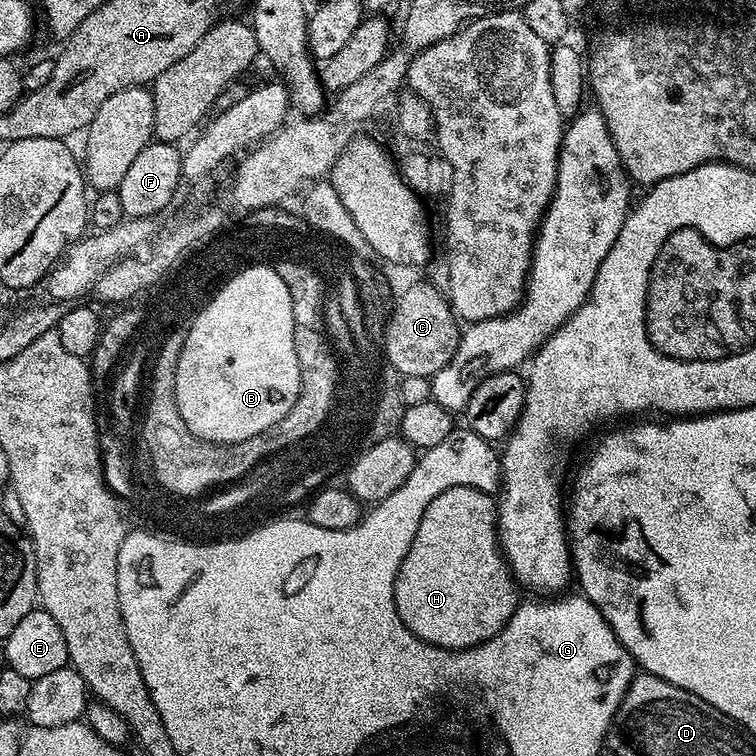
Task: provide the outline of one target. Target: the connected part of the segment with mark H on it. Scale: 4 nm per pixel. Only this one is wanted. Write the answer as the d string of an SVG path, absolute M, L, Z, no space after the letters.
M452 486L423 505L417 517L414 541L394 582L394 604L398 616L420 640L449 651L475 647L499 635L516 612L520 597L516 592L515 577L499 546L496 506L497 501L491 493L470 486Z

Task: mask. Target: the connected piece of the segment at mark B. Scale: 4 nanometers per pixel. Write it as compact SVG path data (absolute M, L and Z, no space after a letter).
M266 265L258 267L256 272L248 272L244 269L242 275L240 275L240 280L231 280L216 296L216 304L210 305L208 312L198 314L194 319L194 324L190 327L189 333L186 334L186 342L178 359L176 376L178 414L182 414L182 422L186 422L186 426L195 436L215 444L242 442L246 438L254 438L254 434L262 434L262 430L270 430L270 426L274 426L274 422L282 422L282 418L286 418L286 414L290 414L290 406L294 406L294 402L300 393L298 354L294 354L295 329L296 323L294 322L294 312L290 306L290 294L287 293L280 274Z

